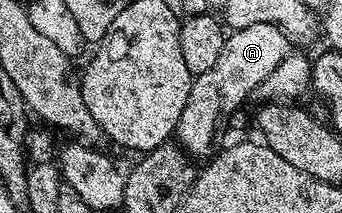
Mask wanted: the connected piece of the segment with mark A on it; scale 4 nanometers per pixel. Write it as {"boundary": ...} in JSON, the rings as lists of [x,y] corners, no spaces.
{"boundary":[[[273,22],[250,23],[231,31],[230,35],[225,35],[215,63],[191,81],[190,95],[176,127],[177,145],[191,159],[206,160],[211,157],[215,149],[214,137],[218,134],[218,125],[221,122],[223,125],[228,116],[241,107],[238,105],[245,100],[246,93],[249,95],[255,91],[257,85],[284,60],[288,51],[287,45],[278,42],[280,30]]]}

